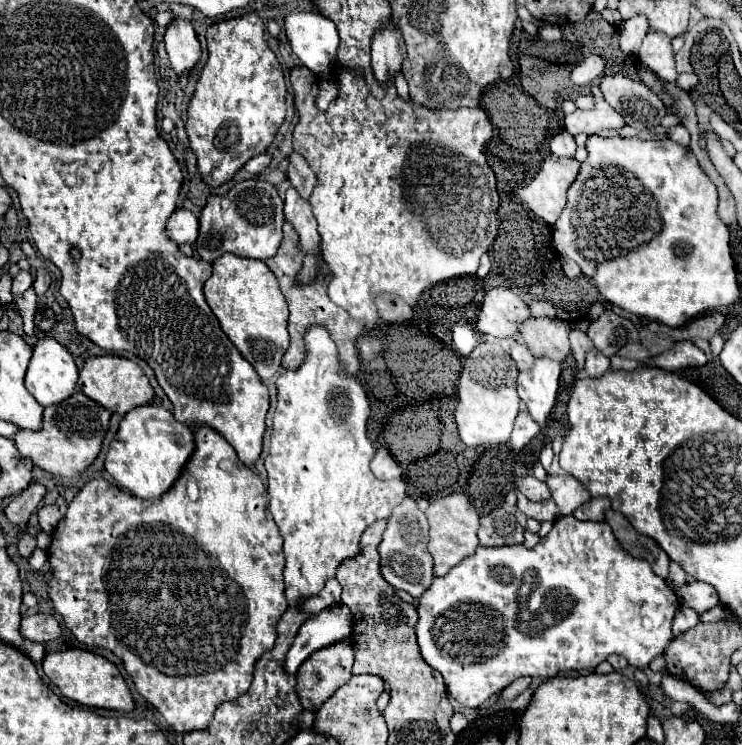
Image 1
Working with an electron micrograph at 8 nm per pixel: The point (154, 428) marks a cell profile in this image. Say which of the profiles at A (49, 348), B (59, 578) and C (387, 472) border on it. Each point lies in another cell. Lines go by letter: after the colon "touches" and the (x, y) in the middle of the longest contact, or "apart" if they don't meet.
A: apart
B: touches (169, 488)
C: apart

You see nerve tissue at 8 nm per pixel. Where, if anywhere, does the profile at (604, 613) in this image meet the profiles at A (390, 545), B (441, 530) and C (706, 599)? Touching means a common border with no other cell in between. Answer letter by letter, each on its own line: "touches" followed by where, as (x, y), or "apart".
A: touches (426, 589)
B: touches (462, 560)
C: touches (677, 597)

